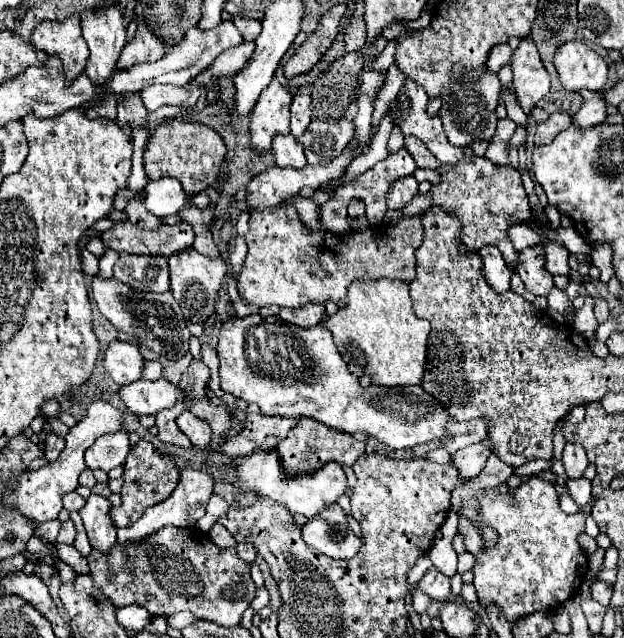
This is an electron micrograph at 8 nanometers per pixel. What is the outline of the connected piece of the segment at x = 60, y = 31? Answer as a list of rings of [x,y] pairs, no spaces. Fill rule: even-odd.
[[[78,17],[70,21],[44,21],[34,29],[34,47],[62,61],[66,83],[72,83],[88,63],[88,45],[82,39]]]

